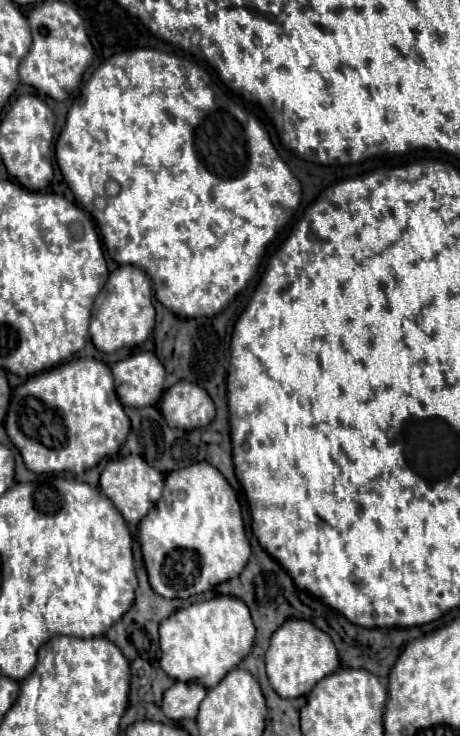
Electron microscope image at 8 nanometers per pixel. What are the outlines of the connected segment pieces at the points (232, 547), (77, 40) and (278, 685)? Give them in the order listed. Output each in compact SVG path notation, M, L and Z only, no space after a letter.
M205 461L165 475L161 501L157 501L157 505L139 523L139 543L153 591L169 599L187 599L237 577L251 555L251 545L245 537L237 495L221 471Z
M41 1L31 9L27 19L33 33L33 45L19 65L20 80L57 101L63 101L79 85L83 71L93 59L93 47L84 20L63 1Z
M289 619L281 625L281 629L277 629L277 633L273 633L265 653L265 665L269 683L281 697L299 697L307 695L319 679L333 673L339 667L339 657L327 633L307 619Z

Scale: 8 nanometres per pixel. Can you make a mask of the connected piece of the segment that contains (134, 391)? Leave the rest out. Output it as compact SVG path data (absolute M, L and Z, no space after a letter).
M139 351L111 365L119 401L129 407L155 405L163 395L165 367L153 351Z

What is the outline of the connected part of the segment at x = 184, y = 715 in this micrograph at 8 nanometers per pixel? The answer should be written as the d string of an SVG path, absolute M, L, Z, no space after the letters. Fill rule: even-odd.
M177 681L165 691L161 709L169 719L195 719L201 701L205 699L205 687L199 683Z

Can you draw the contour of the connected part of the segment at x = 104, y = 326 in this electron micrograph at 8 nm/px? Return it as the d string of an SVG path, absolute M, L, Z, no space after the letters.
M121 265L115 271L111 271L91 311L89 335L93 345L105 353L117 351L121 347L141 345L155 323L155 307L151 295L151 281L143 269L137 269L135 265Z

